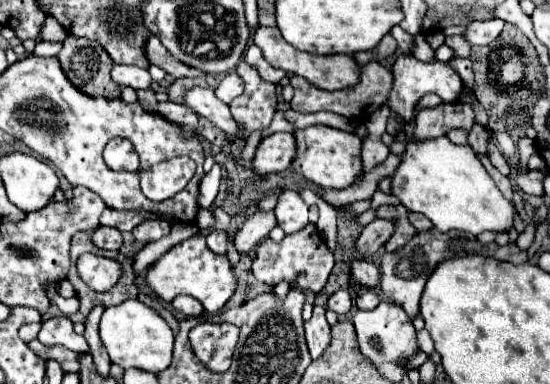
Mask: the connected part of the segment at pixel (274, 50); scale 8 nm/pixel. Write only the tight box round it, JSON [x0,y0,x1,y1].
[253,26,359,90]

